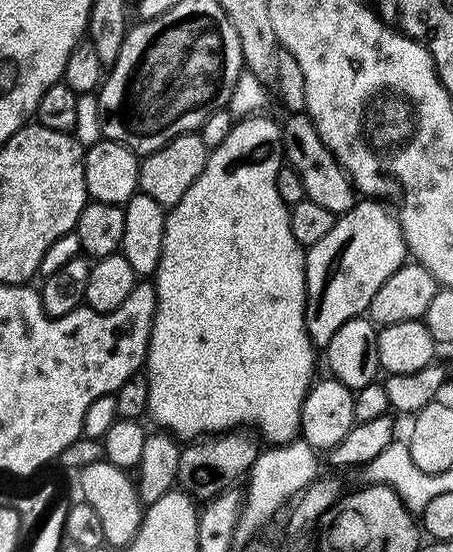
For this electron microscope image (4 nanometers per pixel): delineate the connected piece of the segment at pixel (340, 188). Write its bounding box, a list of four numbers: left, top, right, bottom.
[282,112,358,214]

